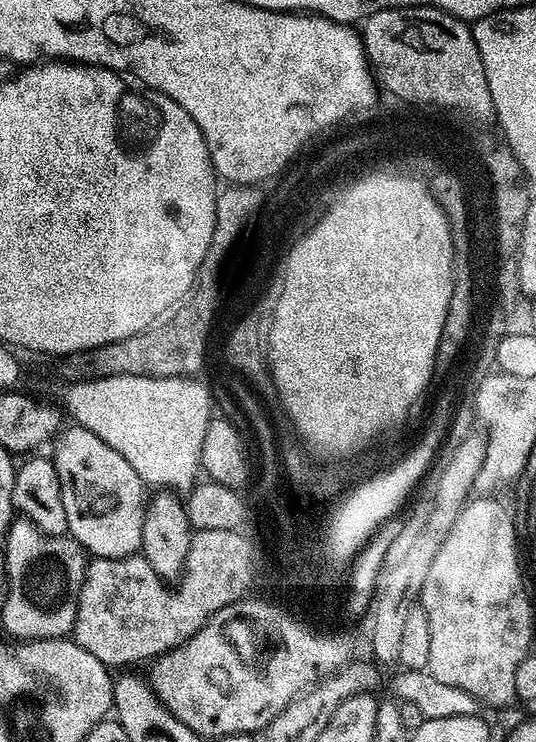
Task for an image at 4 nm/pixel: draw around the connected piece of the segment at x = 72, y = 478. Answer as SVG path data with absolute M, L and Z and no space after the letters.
M79 426L71 427L63 429L62 435L55 441L56 453L51 453L50 456L62 490L62 504L66 509L68 523L67 535L78 541L85 553L102 560L121 560L123 556L137 555L141 551L142 522L146 507L144 481L140 479L134 466L130 466L130 462L126 462L126 458L122 458L122 454L118 454L114 446L106 446L106 442L98 438L98 434Z

